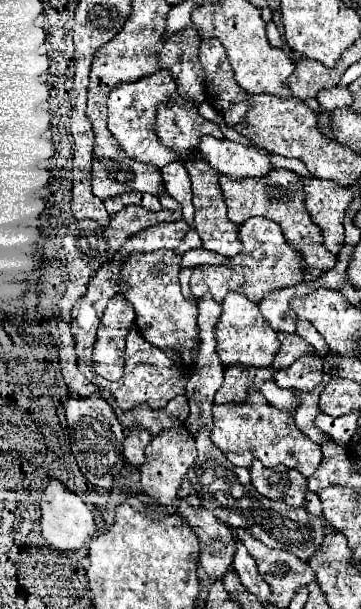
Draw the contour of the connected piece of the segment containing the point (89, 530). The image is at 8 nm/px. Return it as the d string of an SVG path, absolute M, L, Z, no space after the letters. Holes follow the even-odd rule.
M52 480L46 490L44 496L40 500L40 528L42 528L42 536L46 538L46 544L50 544L50 548L56 548L62 554L72 554L76 558L86 560L86 550L82 550L88 540L94 536L96 532L96 524L94 524L94 516L88 510L88 506L80 500L80 496L76 496L74 492L70 492L60 480ZM84 552L84 554L82 554Z

